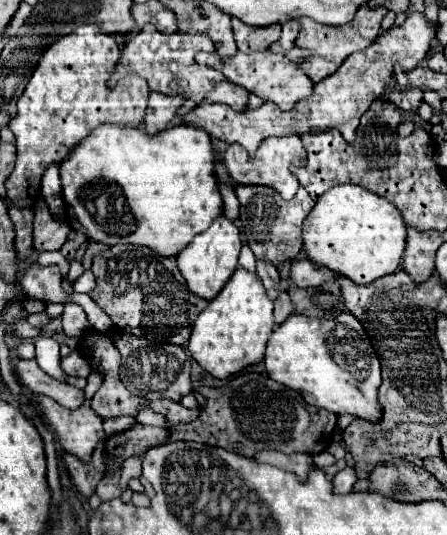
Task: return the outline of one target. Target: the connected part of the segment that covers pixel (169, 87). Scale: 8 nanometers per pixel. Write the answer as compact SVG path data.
M145 25L121 51L121 59L117 61L111 77L109 77L109 87L113 87L123 73L137 73L141 75L151 91L165 93L165 95L183 95L187 99L193 99L195 103L199 101L217 101L233 107L235 111L245 111L247 109L247 91L243 87L233 85L231 81L225 79L215 69L201 67L195 63L195 53L199 51L215 51L213 41L205 33L173 33L165 35L155 29L155 25Z

